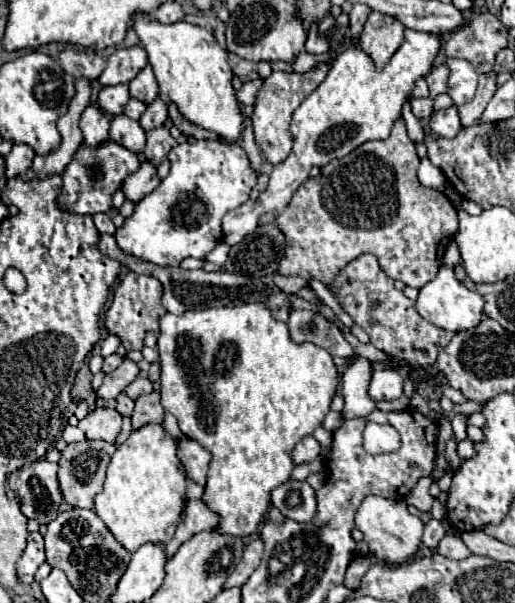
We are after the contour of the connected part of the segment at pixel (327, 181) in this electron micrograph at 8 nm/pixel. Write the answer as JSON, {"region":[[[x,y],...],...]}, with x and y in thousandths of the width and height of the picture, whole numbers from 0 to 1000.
{"region":[[[784,197],[765,204],[765,214],[746,234],[715,234],[687,247],[664,264],[649,264],[625,277],[617,294],[602,294],[567,327],[559,343],[536,357],[536,373],[555,393],[551,423],[544,430],[540,453],[559,459],[586,459],[594,466],[617,463],[633,476],[652,463],[652,456],[691,426],[722,420],[738,446],[761,459],[777,463],[796,476],[823,476],[847,459],[858,439],[858,423],[870,403],[889,383],[889,353],[866,323],[816,307],[808,284],[816,260],[808,254],[808,237],[792,227]]]}

